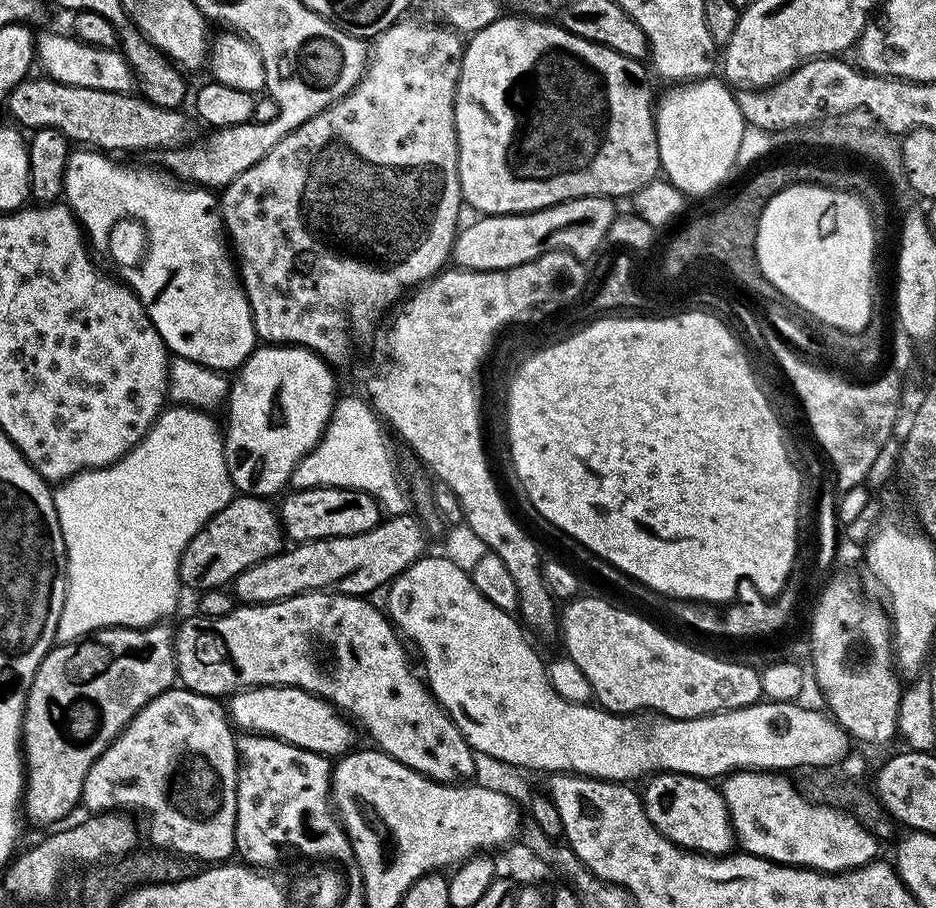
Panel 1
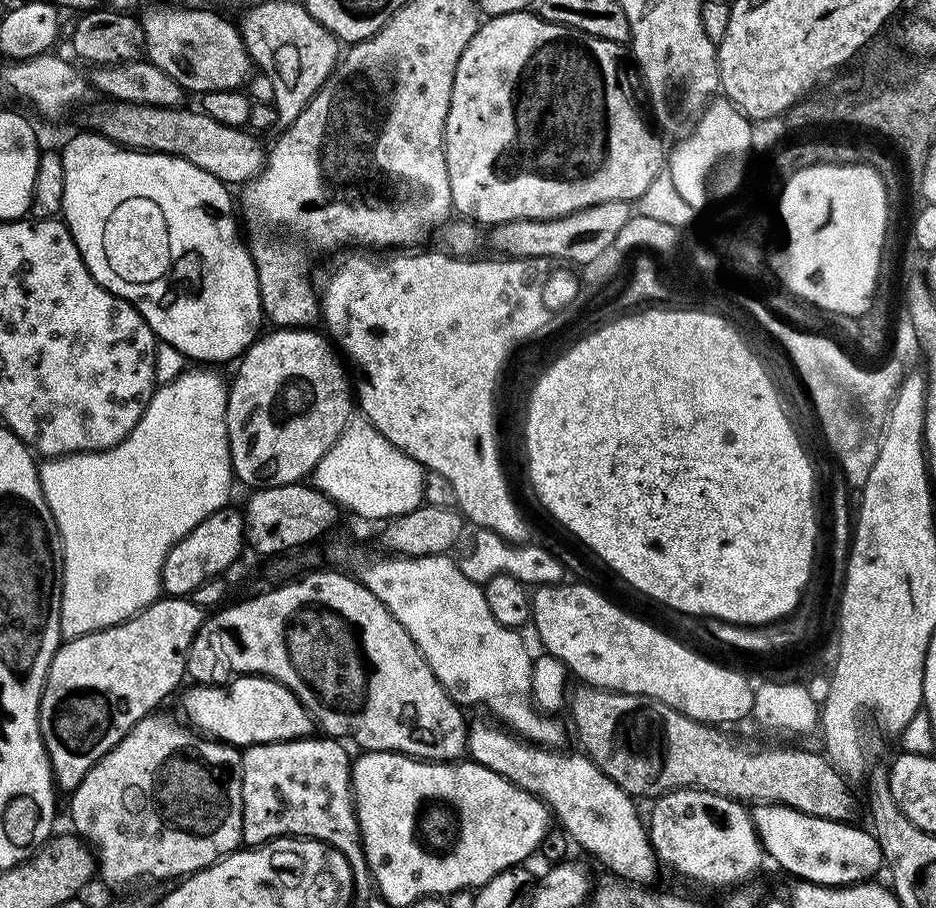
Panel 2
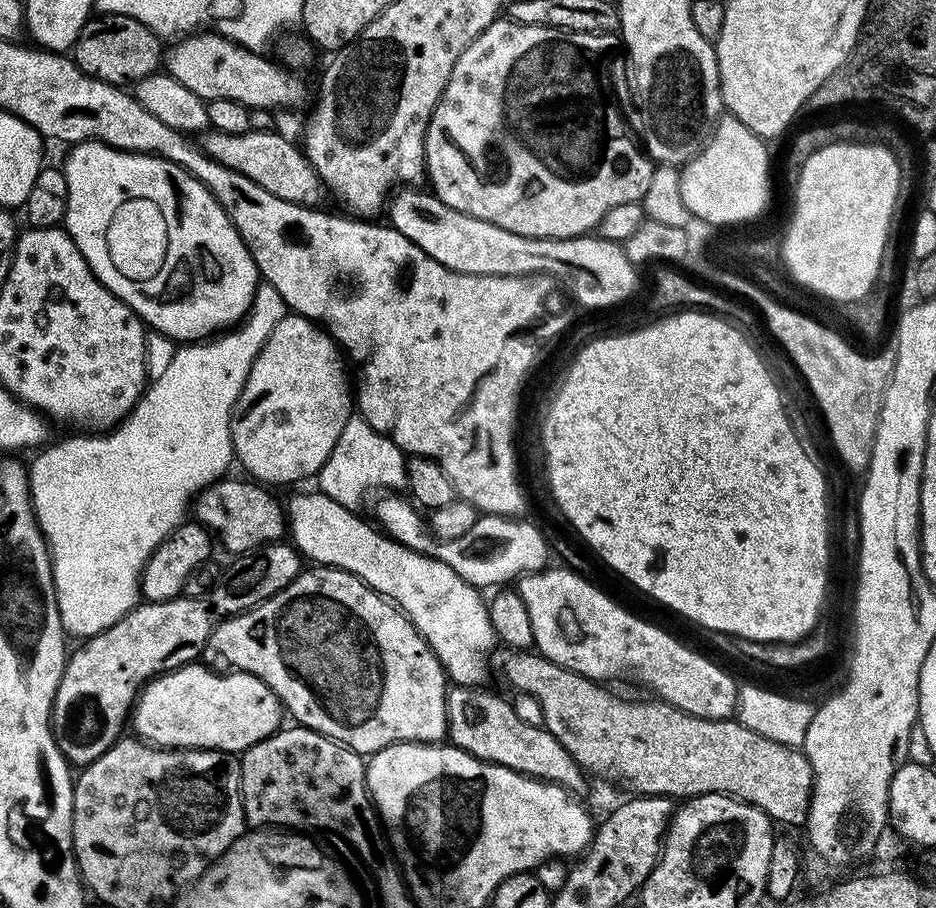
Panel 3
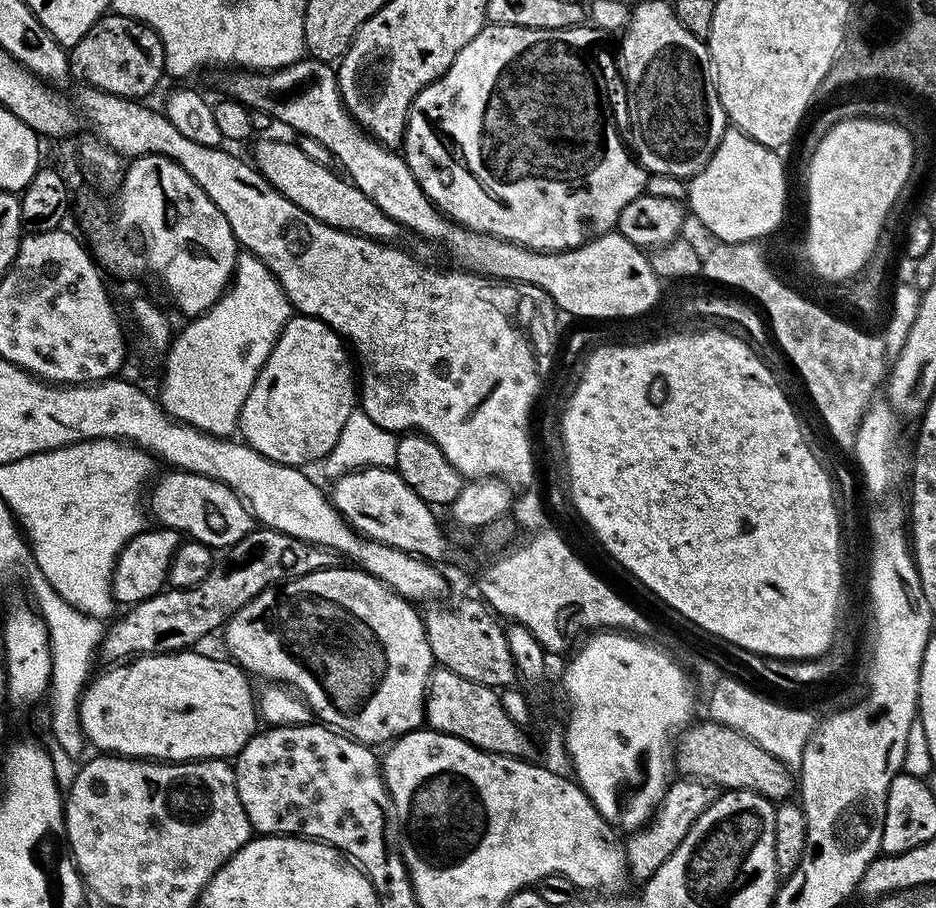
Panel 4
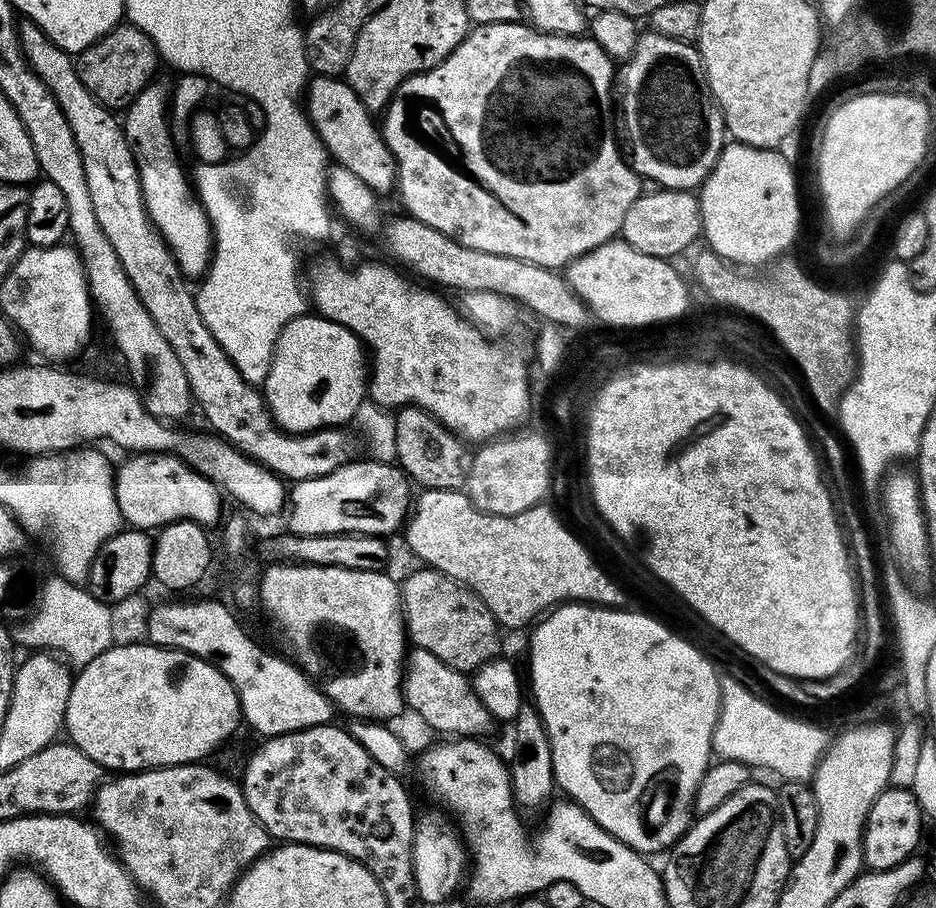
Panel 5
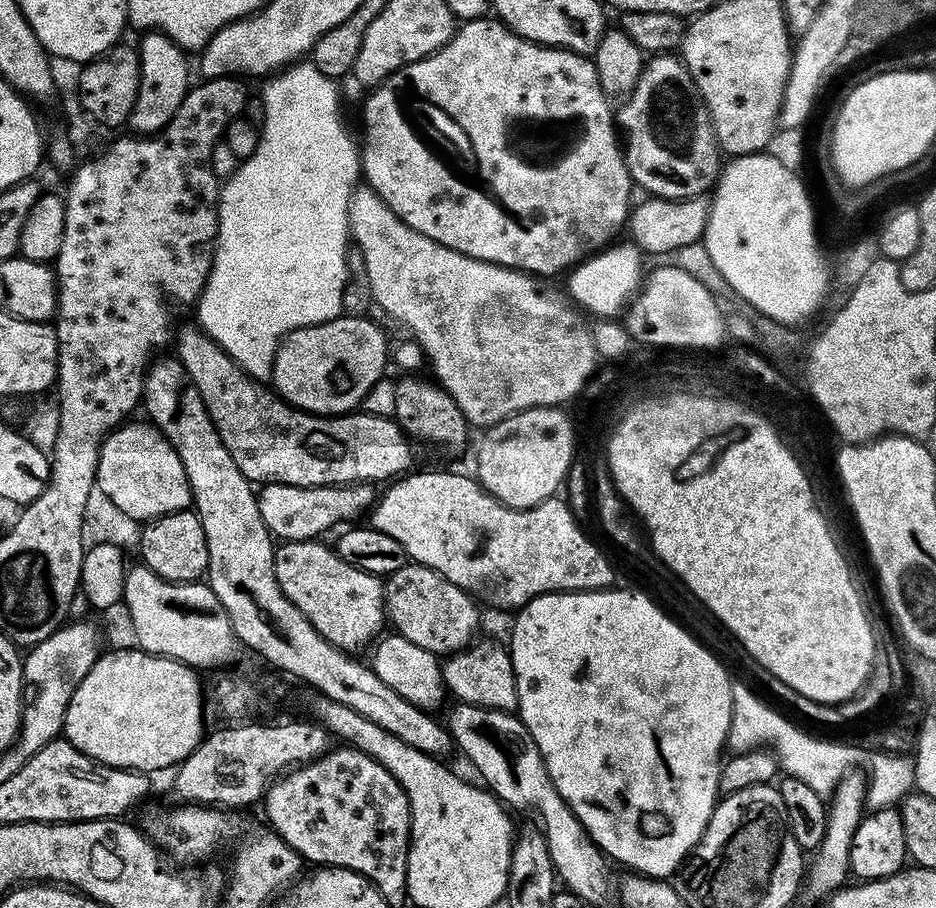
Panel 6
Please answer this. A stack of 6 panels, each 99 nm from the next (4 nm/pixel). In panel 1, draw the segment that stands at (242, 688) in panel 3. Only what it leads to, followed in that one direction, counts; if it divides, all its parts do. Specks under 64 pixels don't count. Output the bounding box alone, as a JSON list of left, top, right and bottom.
[226,688,353,758]

